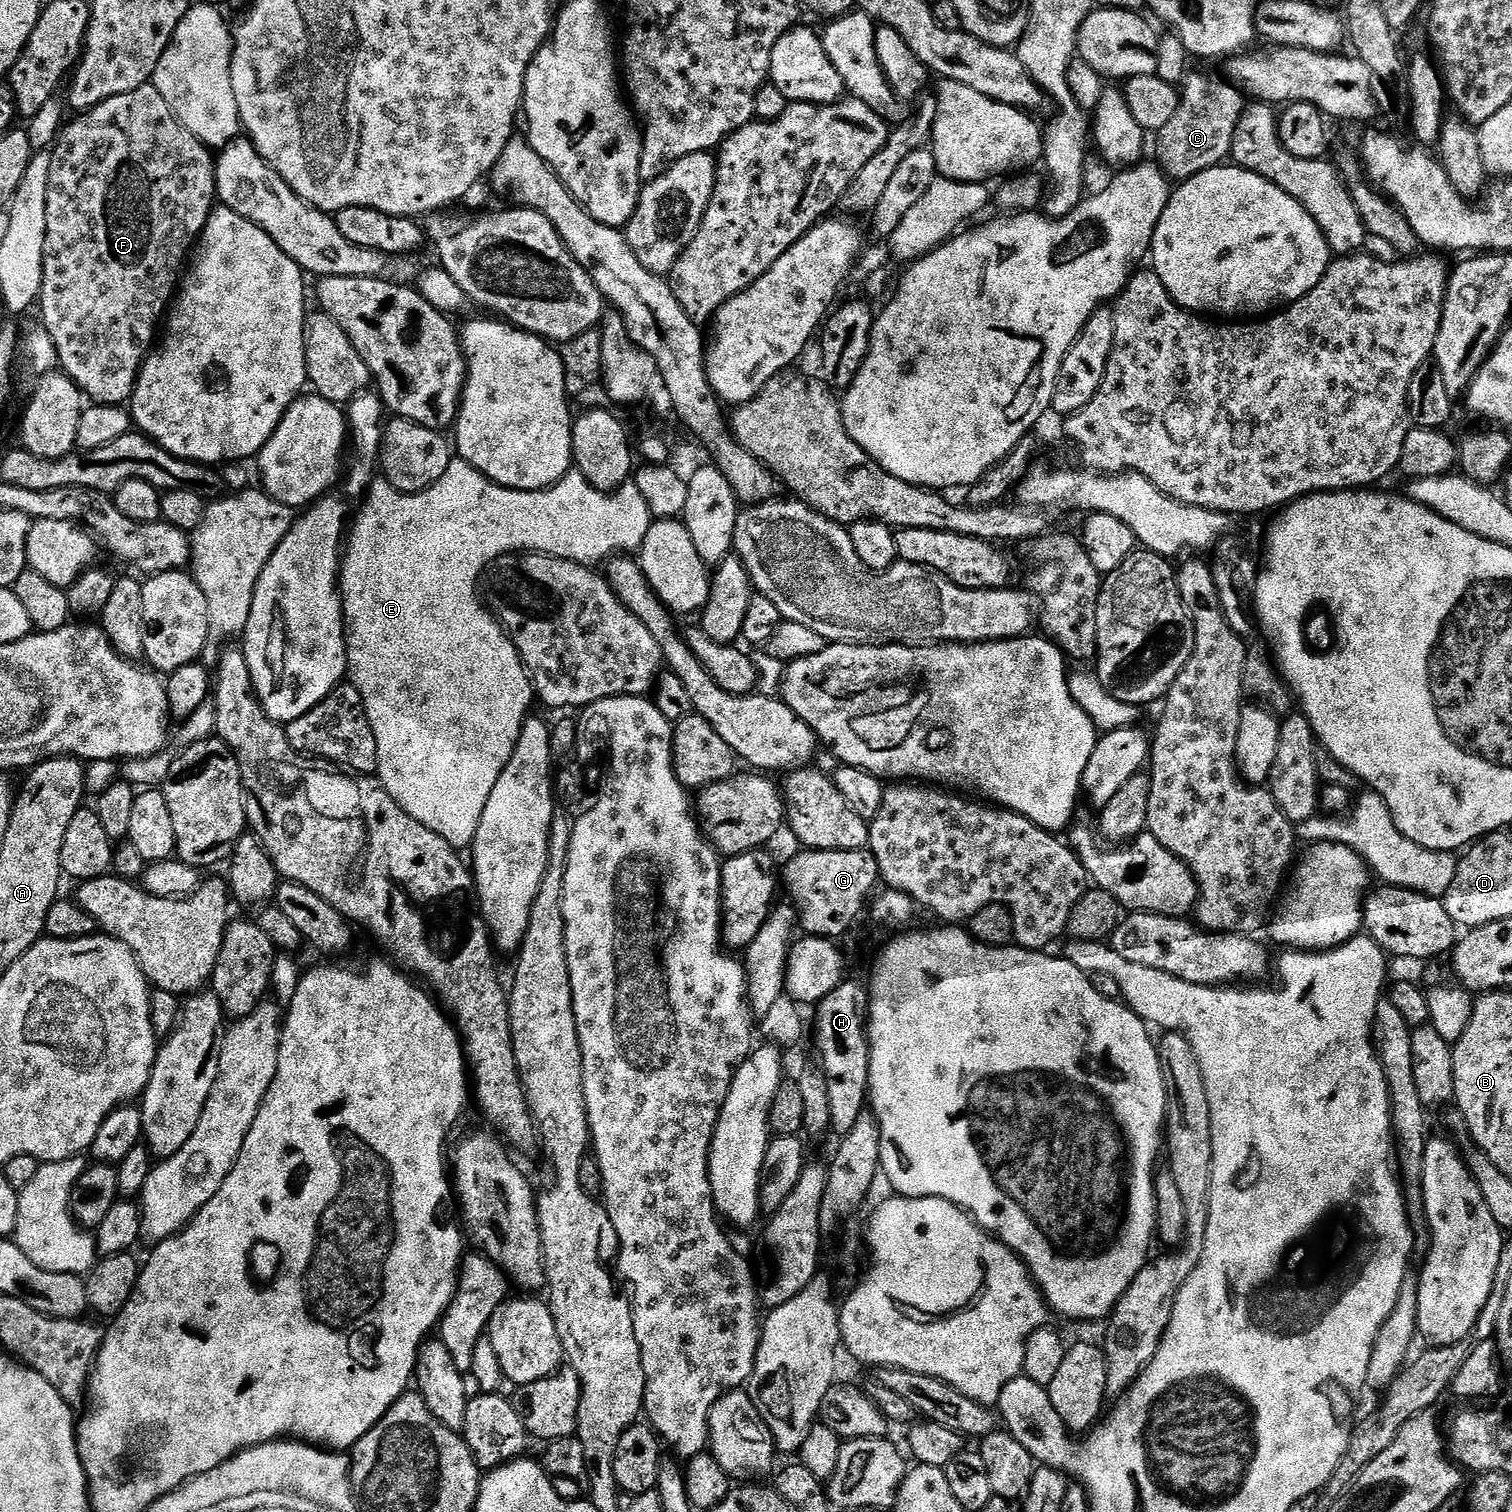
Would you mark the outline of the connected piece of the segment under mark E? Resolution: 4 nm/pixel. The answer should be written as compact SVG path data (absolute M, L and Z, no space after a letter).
M459 458L452 459L450 466L446 466L446 474L442 474L442 478L437 484L430 486L430 490L405 496L387 480L378 478L373 481L362 503L364 505L361 506L360 513L357 516L355 513L354 523L346 540L346 551L342 556L340 598L344 602L344 627L348 637L348 676L358 694L362 694L366 718L370 718L374 742L378 742L378 766L375 775L378 777L378 783L390 794L390 798L394 798L394 802L398 802L398 806L402 806L402 810L406 810L410 818L422 822L422 826L446 838L446 842L450 842L452 848L464 850L478 834L482 810L486 810L486 802L490 802L490 794L494 794L494 786L498 786L498 780L502 778L502 772L506 770L506 764L510 762L514 748L518 746L522 726L530 719L531 712L528 711L532 708L532 700L534 704L532 677L521 662L514 642L500 621L482 603L482 596L478 591L482 577L499 561L496 560L499 556L539 554L573 560L575 564L596 566L599 560L604 562L620 553L635 553L644 545L654 517L635 482L624 484L615 492L600 492L594 486L590 486L590 482L586 482L579 470L573 470L567 472L564 479L558 481L553 488L543 488L541 492L527 492L496 484L474 466Z

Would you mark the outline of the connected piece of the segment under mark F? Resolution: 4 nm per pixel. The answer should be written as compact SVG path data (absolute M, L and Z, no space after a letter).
M150 82L144 84L138 90L130 90L130 94L118 94L114 98L106 98L106 102L94 106L88 112L81 112L72 119L69 119L67 123L65 123L60 135L56 138L54 147L51 149L50 182L48 183L48 197L46 198L46 246L44 247L44 261L42 262L42 290L40 291L38 309L40 308L40 320L44 323L41 324L42 331L46 334L50 334L50 338L54 342L54 350L56 351L59 367L62 369L64 375L70 377L70 379L84 391L85 397L87 397L91 403L118 404L124 406L131 401L132 391L136 385L140 367L144 365L144 359L148 357L149 352L152 351L154 341L158 336L158 329L161 327L162 321L165 319L166 313L169 311L170 305L178 291L178 285L182 280L182 273L186 268L184 259L190 256L190 253L195 249L200 238L200 231L206 226L206 222L210 218L213 208L217 207L216 161L214 159L213 149L207 148L202 141L198 138L194 138L194 134L190 134L190 130L186 130L186 126L182 126L182 122L178 122L178 118L170 110L170 106L166 106L166 98L162 98L162 94L158 94L158 90Z

